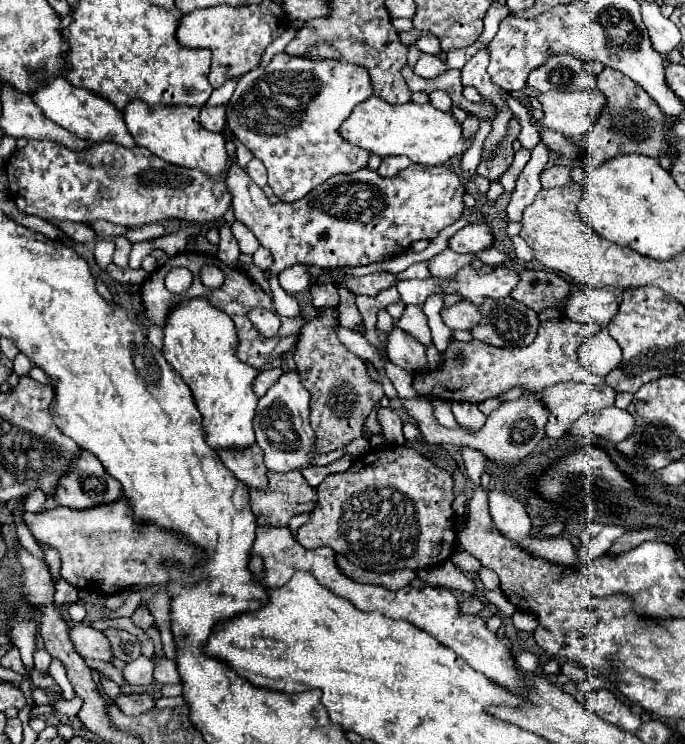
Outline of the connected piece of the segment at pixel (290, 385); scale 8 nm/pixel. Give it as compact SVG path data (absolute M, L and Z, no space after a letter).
M284 371L280 379L268 389L268 393L258 399L254 433L256 443L264 451L264 461L270 471L292 471L310 467L312 461L312 429L308 423L308 405L310 393L304 389L298 371Z

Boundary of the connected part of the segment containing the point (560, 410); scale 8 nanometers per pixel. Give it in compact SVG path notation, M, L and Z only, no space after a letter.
M560 383L538 393L538 399L550 411L546 433L552 439L566 435L576 419L588 411L614 405L616 393L610 387L586 383Z

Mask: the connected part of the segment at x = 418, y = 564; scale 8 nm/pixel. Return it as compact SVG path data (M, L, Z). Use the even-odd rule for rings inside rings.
M390 445L384 449L370 449L354 459L352 467L344 473L328 475L318 487L318 505L310 515L310 521L298 529L296 539L306 549L322 545L332 547L338 555L346 555L356 567L390 573L398 569L426 569L444 563L454 553L454 479L452 473L434 465L420 451L406 445Z

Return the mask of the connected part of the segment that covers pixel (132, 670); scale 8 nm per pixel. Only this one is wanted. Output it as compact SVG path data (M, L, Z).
M140 655L138 659L127 664L124 669L122 669L122 675L124 675L124 679L126 679L130 685L148 687L148 685L154 681L152 671L154 671L152 661L150 661L146 655Z

